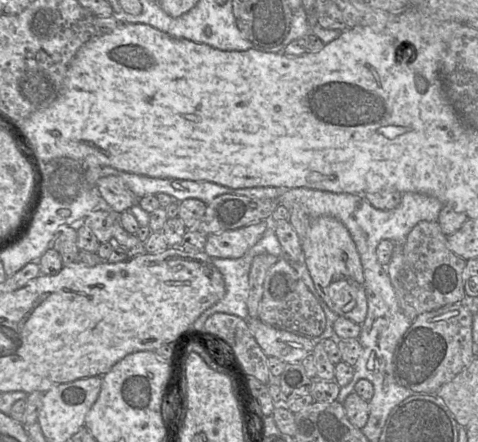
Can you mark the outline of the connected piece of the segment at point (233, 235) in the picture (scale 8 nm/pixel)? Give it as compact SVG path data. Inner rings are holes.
M270 220L207 236L204 252L211 258L236 259L252 248L270 226Z

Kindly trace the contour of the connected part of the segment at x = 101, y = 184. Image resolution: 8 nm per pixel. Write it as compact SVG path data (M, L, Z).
M101 177L96 187L103 200L112 208L114 214L121 214L137 204L138 198L120 177Z

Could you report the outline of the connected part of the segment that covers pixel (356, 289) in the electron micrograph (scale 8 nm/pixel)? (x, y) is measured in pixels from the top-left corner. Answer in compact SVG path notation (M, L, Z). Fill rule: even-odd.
M331 216L312 219L302 248L303 261L321 299L338 316L361 325L367 315L364 273L359 252L345 225Z

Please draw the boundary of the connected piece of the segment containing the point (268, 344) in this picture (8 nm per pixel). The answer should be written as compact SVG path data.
M257 317L249 319L248 325L263 352L285 363L300 363L315 346L308 338L270 326Z

